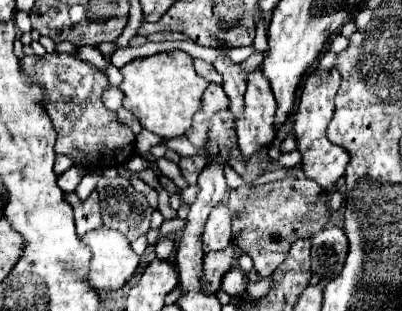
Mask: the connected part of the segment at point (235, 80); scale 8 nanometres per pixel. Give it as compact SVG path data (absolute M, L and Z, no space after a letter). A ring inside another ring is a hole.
M268 50L266 52L256 52L240 64L230 62L226 56L216 60L216 72L222 74L222 78L224 78L222 88L224 88L226 96L230 98L230 108L228 110L234 114L234 118L242 112L242 94L246 92L247 87L246 76L257 69L267 55Z

